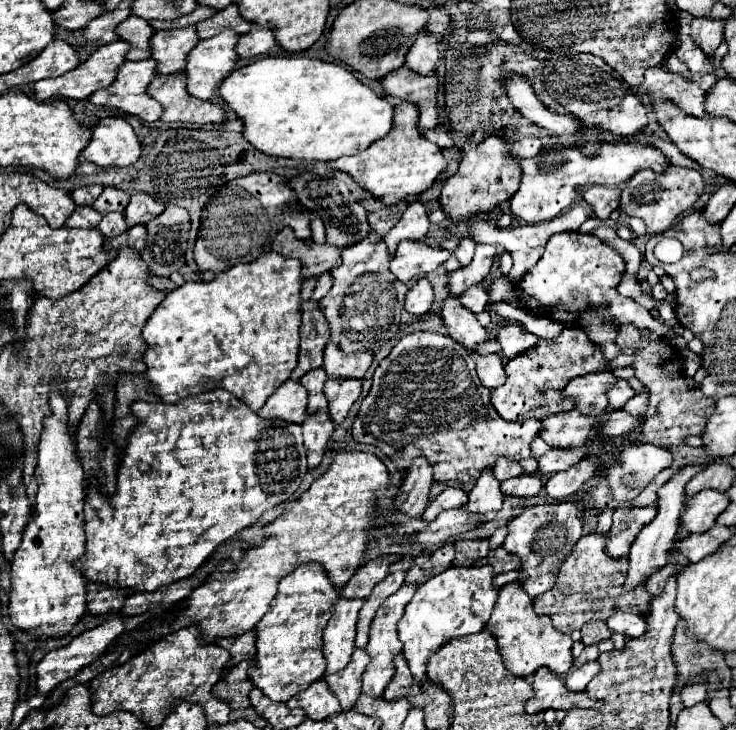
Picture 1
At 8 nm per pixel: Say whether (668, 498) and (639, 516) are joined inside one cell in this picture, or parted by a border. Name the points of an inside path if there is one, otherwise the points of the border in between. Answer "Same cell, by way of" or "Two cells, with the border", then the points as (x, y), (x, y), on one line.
Two cells, with the border (627, 559), (641, 529), (644, 529), (645, 525), (651, 523), (657, 516), (658, 507), (656, 503)

